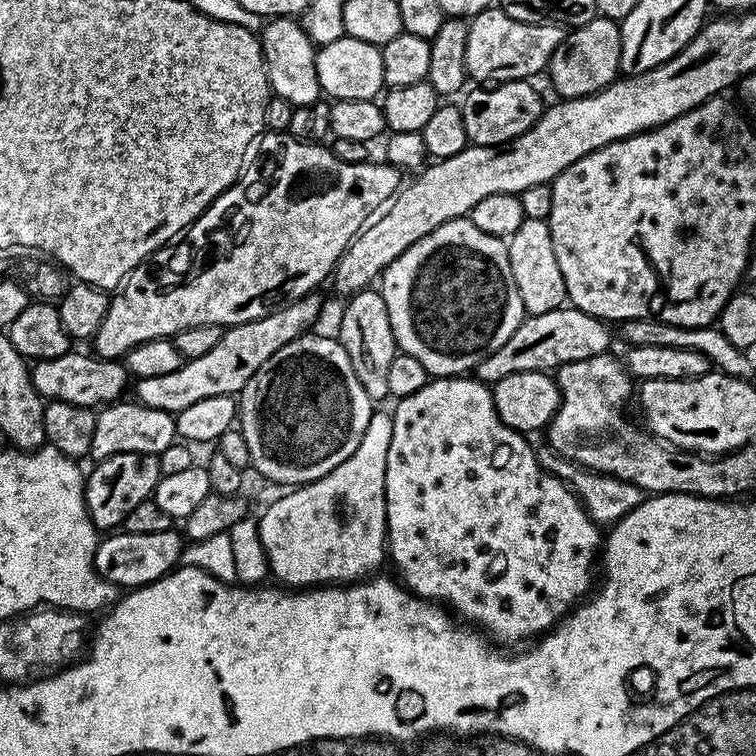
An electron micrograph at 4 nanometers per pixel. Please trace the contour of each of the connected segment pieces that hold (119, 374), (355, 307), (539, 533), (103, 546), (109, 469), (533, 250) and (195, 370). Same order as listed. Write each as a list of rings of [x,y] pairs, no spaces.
[[[70,350],[58,358],[38,360],[31,365],[32,385],[45,401],[70,402],[74,406],[86,406],[93,410],[115,404],[124,391],[130,388],[130,373],[120,360],[101,360],[95,354]]]
[[[361,290],[351,297],[352,300],[344,308],[340,316],[340,345],[350,358],[350,366],[354,366],[354,374],[358,382],[362,382],[362,390],[373,402],[389,399],[388,384],[390,362],[398,355],[396,339],[390,326],[390,314],[386,314],[386,302],[379,290]]]
[[[467,375],[432,378],[426,386],[422,386],[422,390],[396,400],[394,406],[396,406],[392,412],[394,434],[390,434],[390,454],[386,454],[384,483],[384,499],[388,515],[386,552],[390,560],[396,563],[395,575],[402,581],[403,587],[422,600],[439,602],[456,614],[461,612],[465,616],[461,616],[465,621],[483,630],[500,646],[516,644],[519,640],[531,641],[555,628],[574,606],[579,605],[589,595],[593,587],[592,563],[595,560],[597,563],[598,553],[602,548],[602,532],[596,521],[588,517],[588,511],[567,484],[540,467],[537,449],[535,447],[532,449],[524,441],[527,439],[521,433],[506,426],[502,418],[498,418],[498,410],[494,410],[492,389],[484,381],[469,378]]]
[[[116,530],[105,536],[108,537],[105,540],[103,537],[96,545],[96,573],[121,590],[142,588],[145,584],[152,584],[155,580],[167,576],[181,563],[182,553],[186,547],[181,533],[176,530],[162,534],[134,534]]]
[[[114,454],[99,461],[95,467],[92,473],[87,473],[84,482],[84,501],[88,507],[88,517],[100,530],[119,529],[126,514],[130,514],[138,502],[149,499],[155,493],[161,477],[160,458],[150,454]]]
[[[526,220],[514,234],[507,237],[510,274],[514,274],[514,286],[518,286],[518,298],[529,316],[546,314],[555,308],[565,307],[568,291],[562,282],[562,270],[558,270],[558,258],[554,254],[554,238],[550,238],[547,220]]]
[[[309,294],[301,300],[295,300],[293,304],[277,308],[261,320],[233,324],[225,331],[222,342],[218,342],[218,346],[213,346],[207,354],[202,354],[202,358],[185,360],[181,368],[174,370],[174,374],[137,379],[134,384],[135,399],[153,409],[175,414],[202,398],[214,398],[218,394],[236,396],[244,391],[246,382],[250,382],[250,378],[258,374],[258,366],[262,366],[262,362],[266,362],[270,354],[278,354],[278,350],[282,350],[286,342],[294,342],[299,336],[311,333],[319,316],[320,300],[316,294]]]

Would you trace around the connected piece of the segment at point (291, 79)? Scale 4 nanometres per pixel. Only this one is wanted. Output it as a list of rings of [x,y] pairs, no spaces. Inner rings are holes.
[[[277,16],[263,25],[258,36],[268,70],[268,87],[290,105],[313,104],[321,99],[316,73],[317,45],[306,34],[303,23],[291,16]],[[268,24],[268,25],[267,25]],[[264,32],[264,33],[263,33]]]

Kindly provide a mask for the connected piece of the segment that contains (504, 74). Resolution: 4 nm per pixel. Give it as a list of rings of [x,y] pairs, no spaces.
[[[493,6],[471,17],[466,34],[465,70],[476,82],[528,80],[545,71],[566,32],[559,24],[531,24],[510,18]]]

